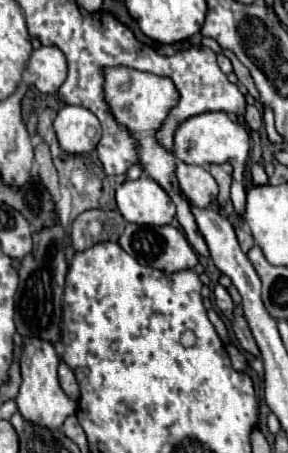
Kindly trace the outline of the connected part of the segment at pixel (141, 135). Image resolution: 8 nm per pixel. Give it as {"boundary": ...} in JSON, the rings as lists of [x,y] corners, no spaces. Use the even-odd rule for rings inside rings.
{"boundary":[[[111,66],[111,68],[103,68],[103,90],[105,90],[105,102],[109,106],[109,112],[113,114],[115,122],[119,122],[119,126],[127,128],[129,134],[135,138],[137,142],[137,156],[139,156],[139,164],[143,166],[143,172],[153,178],[159,186],[163,186],[163,190],[167,190],[169,198],[175,202],[177,206],[177,220],[181,224],[181,228],[185,230],[185,236],[189,240],[189,244],[201,254],[201,256],[209,256],[207,244],[203,234],[197,228],[195,216],[191,214],[191,208],[187,204],[187,200],[181,196],[177,180],[175,180],[175,154],[173,150],[167,150],[159,144],[157,140],[157,130],[163,126],[163,122],[167,120],[167,114],[179,104],[179,92],[175,90],[175,84],[171,82],[171,78],[163,78],[163,76],[155,76],[149,72],[141,72],[135,68],[127,68],[127,66]]]}

